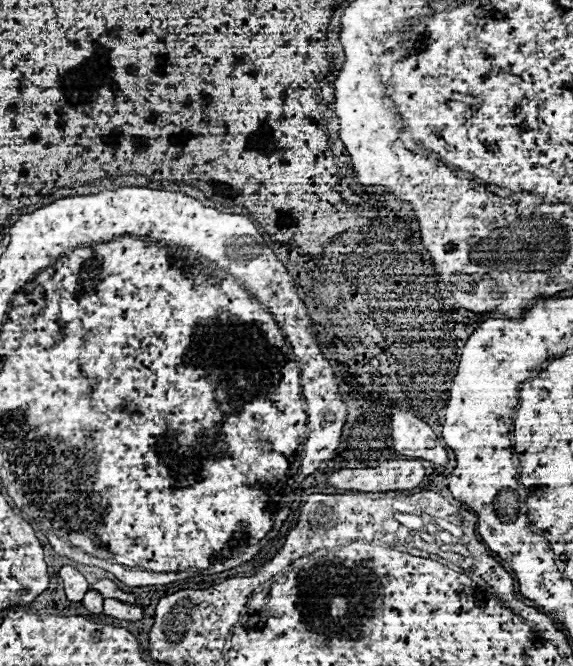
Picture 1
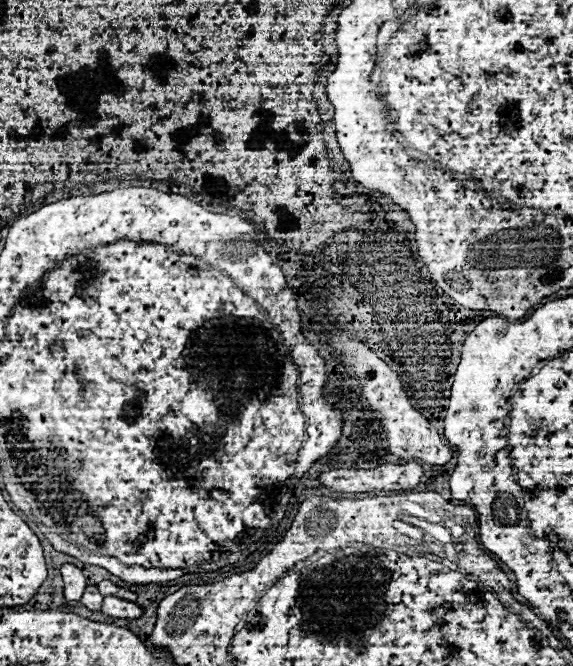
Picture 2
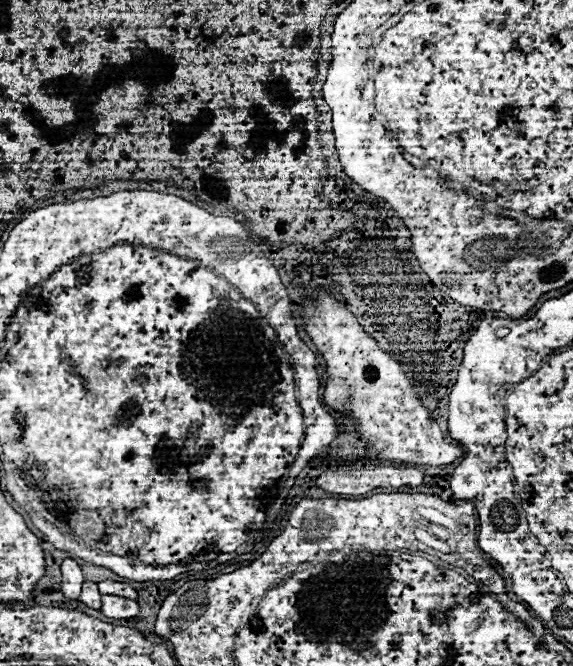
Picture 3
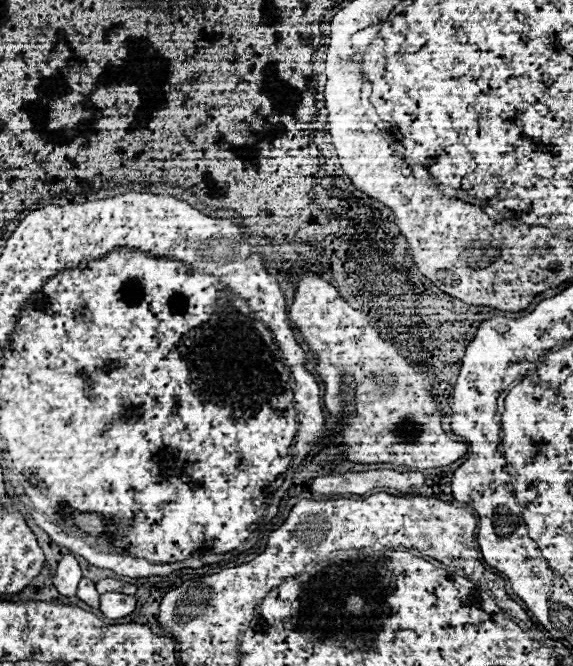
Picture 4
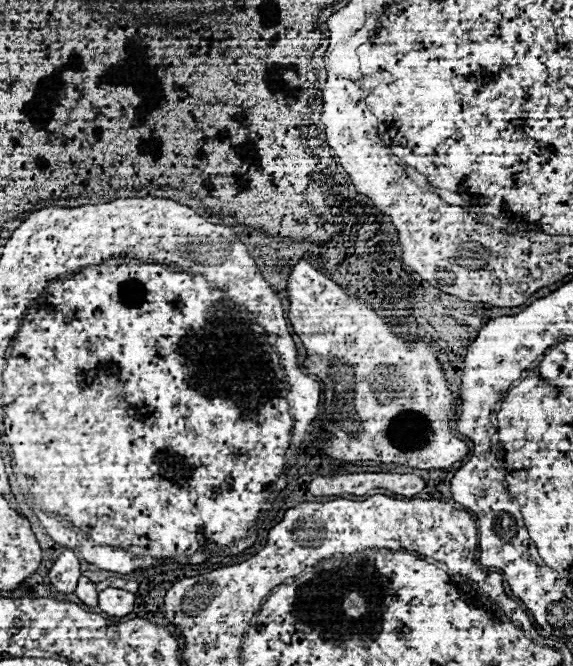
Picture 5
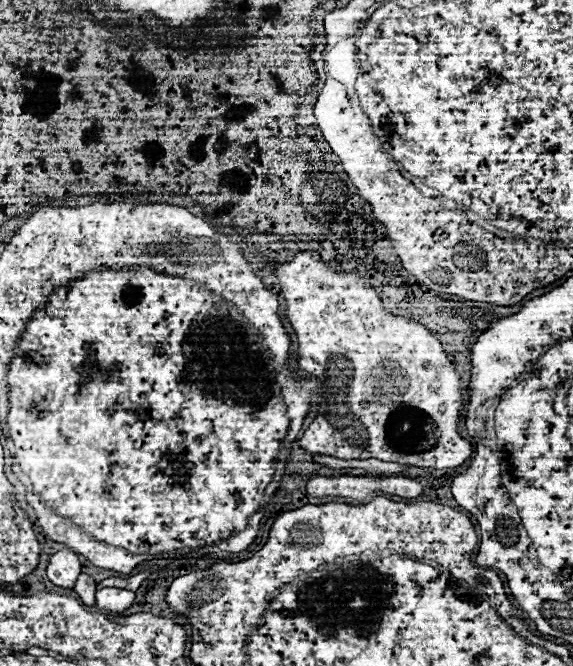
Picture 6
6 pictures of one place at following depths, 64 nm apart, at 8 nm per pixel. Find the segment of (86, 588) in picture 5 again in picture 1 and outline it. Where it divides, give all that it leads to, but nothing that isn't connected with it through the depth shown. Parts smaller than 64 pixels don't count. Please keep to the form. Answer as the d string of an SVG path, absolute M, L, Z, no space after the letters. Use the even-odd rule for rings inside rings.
M88 590L86 594L84 594L84 598L82 598L82 604L86 606L86 610L90 610L92 614L100 614L102 612L102 596L100 596L100 592L96 592L96 590Z

